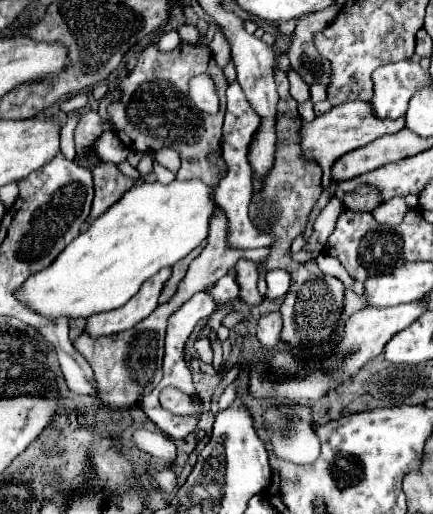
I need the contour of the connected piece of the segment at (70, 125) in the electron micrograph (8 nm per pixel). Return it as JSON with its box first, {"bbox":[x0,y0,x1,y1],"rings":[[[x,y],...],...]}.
{"bbox":[60,115,80,161],"rings":[[[80,115],[69,118],[61,129],[60,135],[60,149],[64,157],[70,161],[74,161],[75,142],[74,142],[74,130],[79,122]]]}

